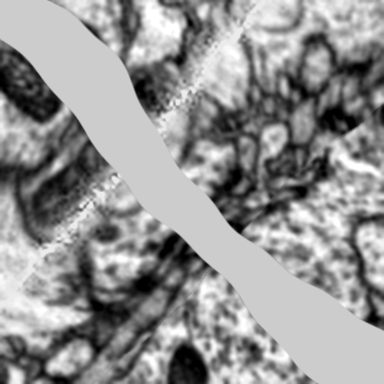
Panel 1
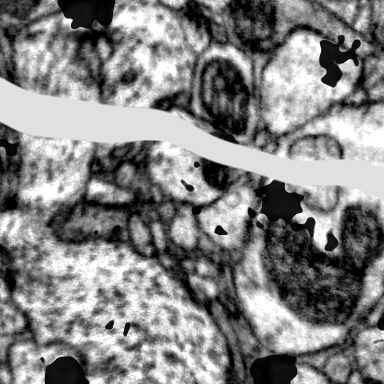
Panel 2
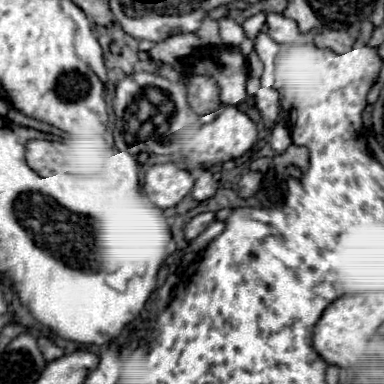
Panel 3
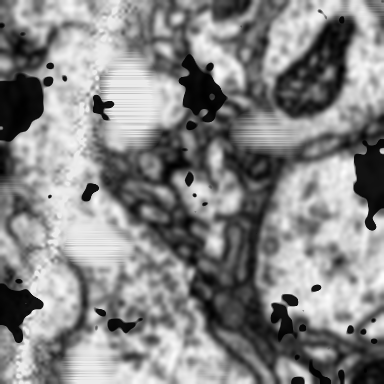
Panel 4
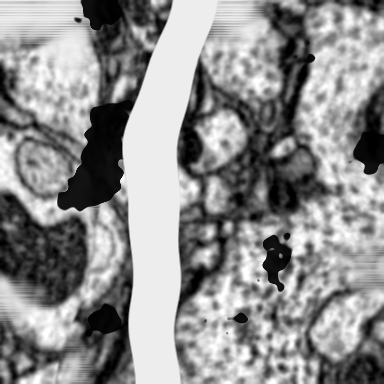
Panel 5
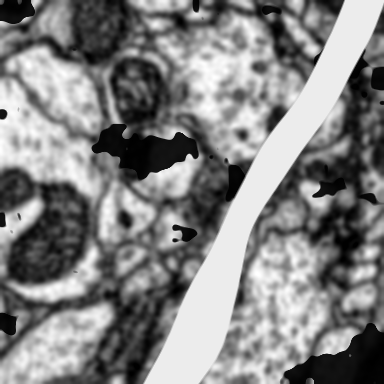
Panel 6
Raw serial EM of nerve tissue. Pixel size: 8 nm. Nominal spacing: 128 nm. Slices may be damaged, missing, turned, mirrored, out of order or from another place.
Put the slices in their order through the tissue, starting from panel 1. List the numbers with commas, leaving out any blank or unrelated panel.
1, 4, 3, 5, 2, 6

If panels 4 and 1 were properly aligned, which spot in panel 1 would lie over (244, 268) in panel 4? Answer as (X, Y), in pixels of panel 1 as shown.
(107, 274)

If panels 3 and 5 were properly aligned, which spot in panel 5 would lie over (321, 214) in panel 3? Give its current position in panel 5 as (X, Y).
(326, 204)

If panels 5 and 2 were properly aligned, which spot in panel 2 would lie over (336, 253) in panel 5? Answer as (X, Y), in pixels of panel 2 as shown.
(67, 293)

